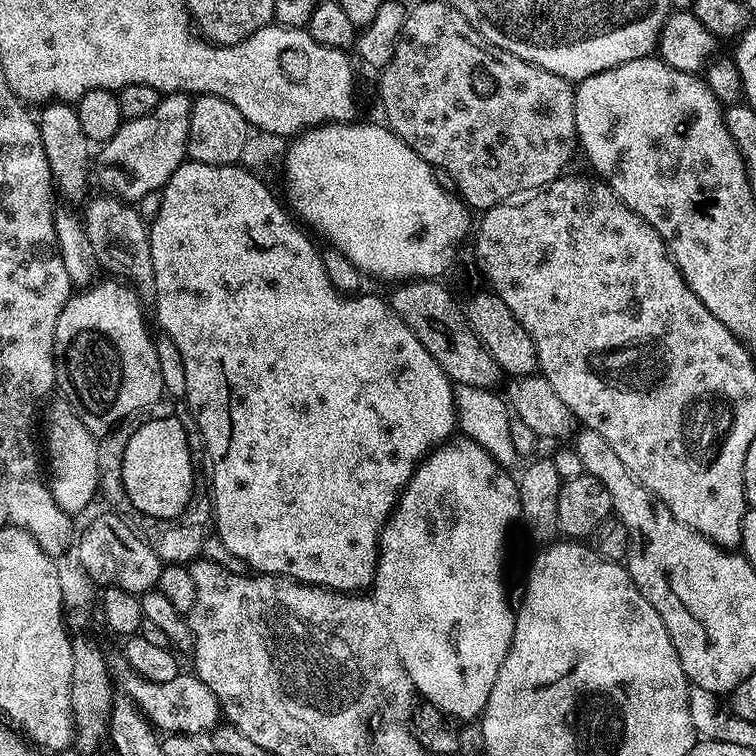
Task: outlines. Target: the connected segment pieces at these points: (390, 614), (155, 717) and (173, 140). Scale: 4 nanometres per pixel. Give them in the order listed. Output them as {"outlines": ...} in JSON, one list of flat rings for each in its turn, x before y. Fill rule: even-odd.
{"outlines":[[[459,438,433,447,425,455,422,463,414,472,416,482,416,500,408,500,404,505,393,507,384,528,380,531,380,546,376,557,376,576,370,585,371,599,375,600,377,610,382,614,382,622,386,622,386,630,390,630,390,638,394,638,394,646,398,650,398,658,412,680,412,686,427,703,438,706,445,717,457,716,460,720,475,721,481,715,490,698,490,690,494,686,494,678,498,678,498,670,512,644,512,635,516,625,513,605,508,605,508,592,504,589,504,547,508,544,508,531,512,523,520,520,520,490,511,471,500,467,494,457,480,444,472,439]],[[135,674,129,675,124,688,127,699,140,709,153,729,164,734,207,733,221,719,220,702,195,674,181,674,170,682,150,682]],[[185,93,165,95,154,114,146,118,125,120,118,134,99,149,94,160,94,176,100,179,101,189,118,191,119,199,137,202,147,192,161,191,174,170,185,163,188,154,188,119,192,113,192,100]]]}

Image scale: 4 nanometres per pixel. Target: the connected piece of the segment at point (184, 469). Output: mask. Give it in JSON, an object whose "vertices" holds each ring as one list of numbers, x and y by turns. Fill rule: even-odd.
{"vertices":[[179,415,170,418,154,418,138,426,126,445,122,462,122,482,130,502,142,512,154,518,173,520,187,507,192,496,192,475,189,429,184,429]]}

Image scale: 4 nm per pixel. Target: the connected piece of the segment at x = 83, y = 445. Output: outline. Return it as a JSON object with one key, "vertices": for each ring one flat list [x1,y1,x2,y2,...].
{"vertices":[[57,398,48,412,48,425,44,428,42,448,48,451,46,456,46,480,52,490,54,502,63,512,77,514,92,499,97,499,99,489,97,437,82,423,78,414,67,400]]}

